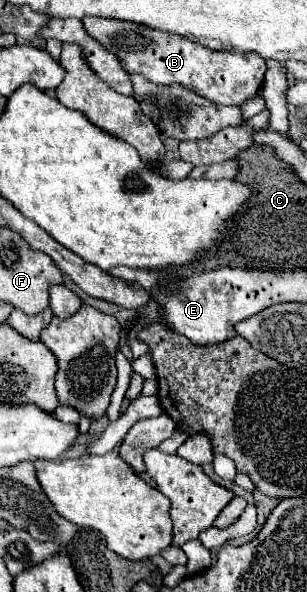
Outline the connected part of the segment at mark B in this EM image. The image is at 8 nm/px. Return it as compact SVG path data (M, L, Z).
M86 16L82 24L94 40L98 40L120 60L122 68L128 74L140 74L156 84L186 84L188 88L202 92L202 96L206 96L214 104L242 104L244 100L252 98L264 82L266 62L262 60L262 56L254 56L252 52L214 52L182 36L154 32L154 28L146 28L134 22Z

